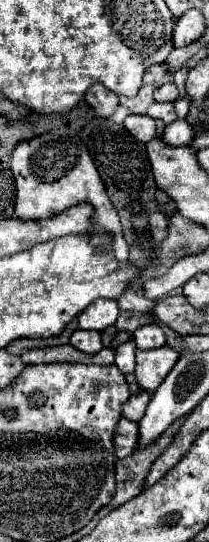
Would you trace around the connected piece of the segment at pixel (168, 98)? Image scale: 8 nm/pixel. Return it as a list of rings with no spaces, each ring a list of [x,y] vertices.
[[[173,82],[163,84],[155,90],[155,102],[175,102],[179,98],[179,90]]]

